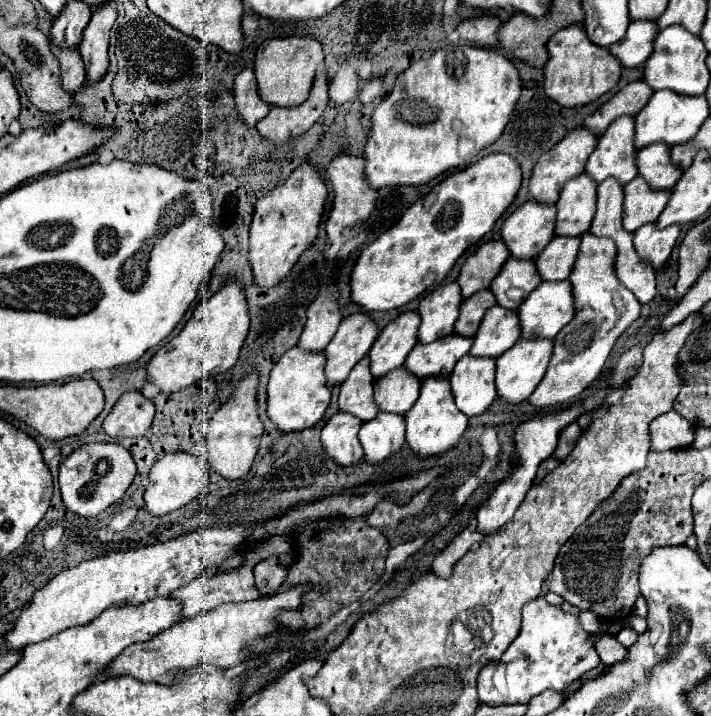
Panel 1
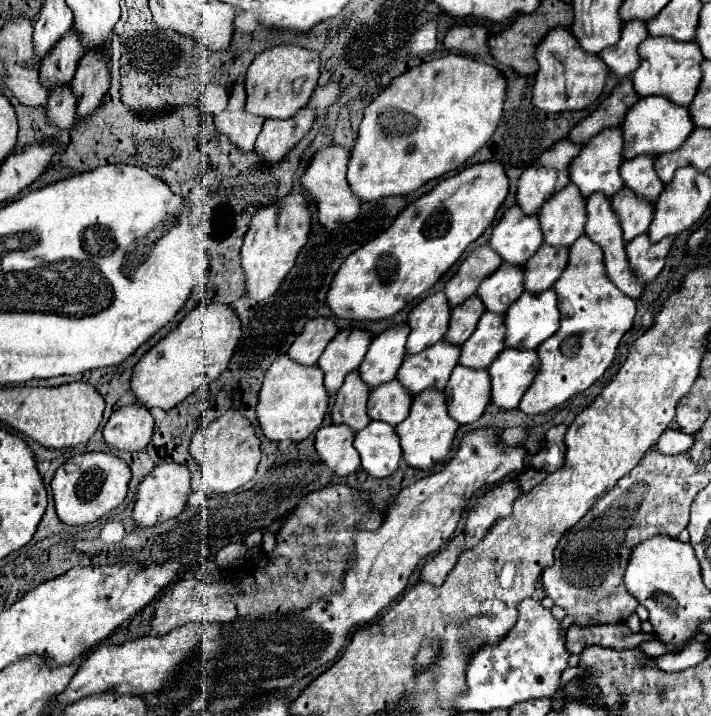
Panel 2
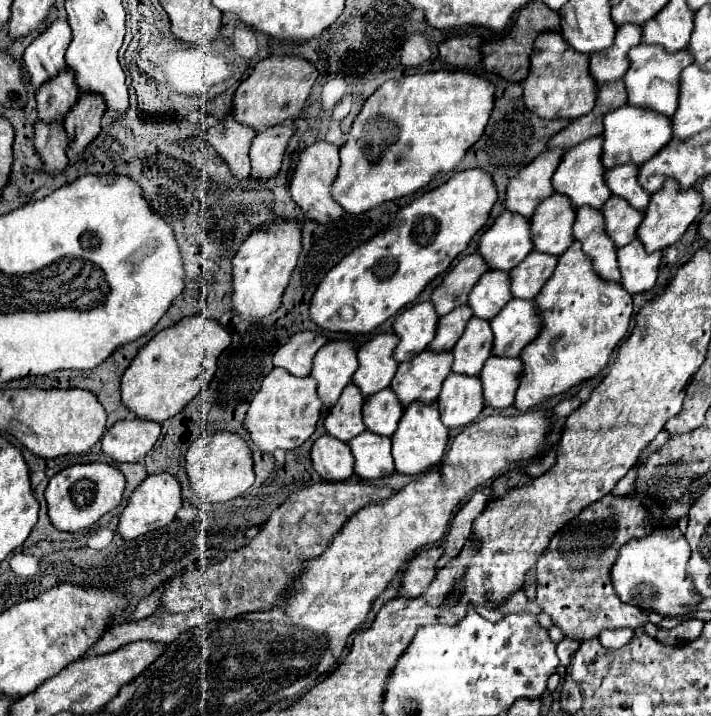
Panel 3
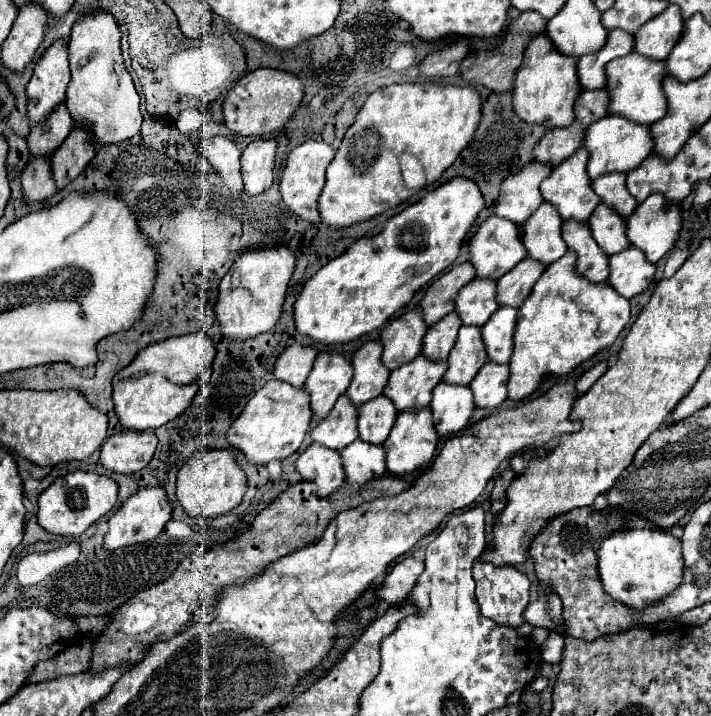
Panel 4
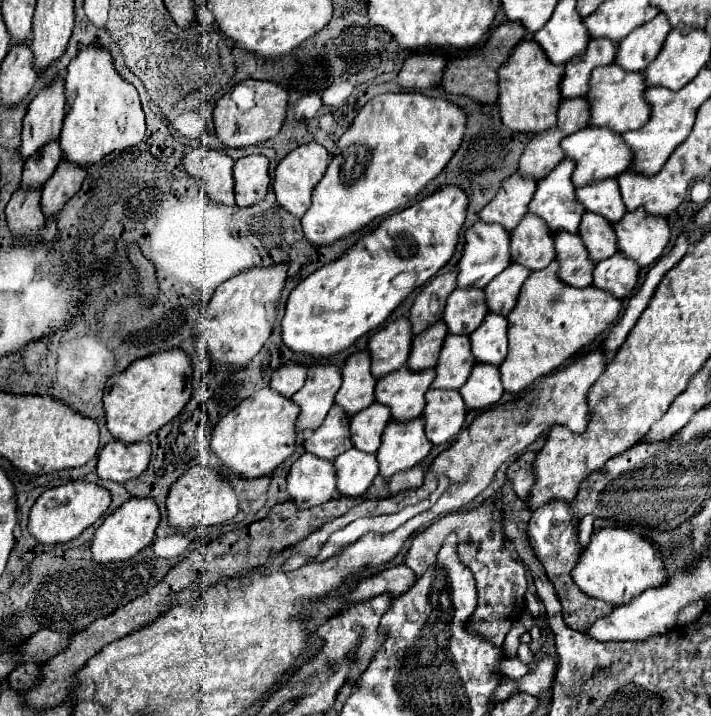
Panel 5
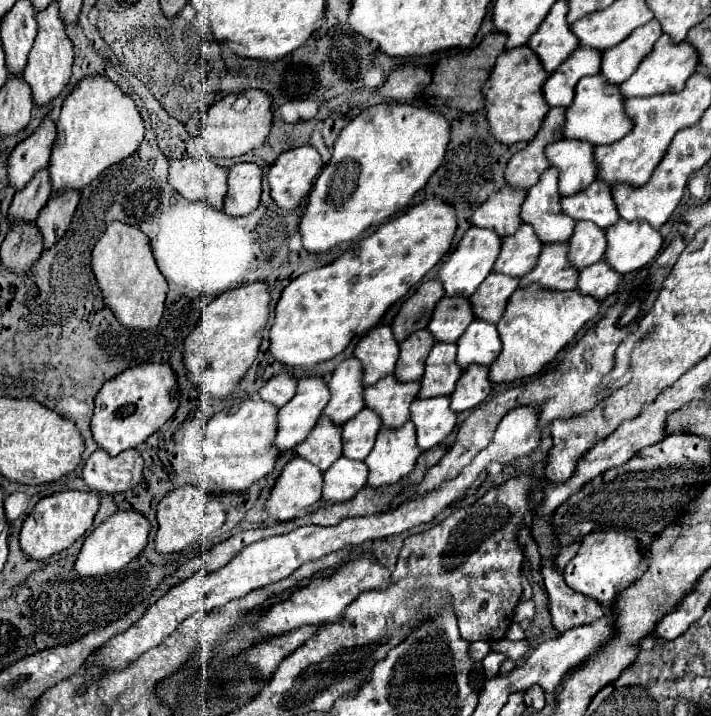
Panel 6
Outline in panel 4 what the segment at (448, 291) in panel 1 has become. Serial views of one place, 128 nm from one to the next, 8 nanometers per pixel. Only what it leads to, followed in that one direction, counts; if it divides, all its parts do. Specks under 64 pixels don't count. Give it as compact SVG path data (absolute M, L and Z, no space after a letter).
M418 310L406 312L392 320L380 334L380 344L384 348L382 362L388 370L404 364L404 360L414 360L420 354L422 338L426 334L426 324Z

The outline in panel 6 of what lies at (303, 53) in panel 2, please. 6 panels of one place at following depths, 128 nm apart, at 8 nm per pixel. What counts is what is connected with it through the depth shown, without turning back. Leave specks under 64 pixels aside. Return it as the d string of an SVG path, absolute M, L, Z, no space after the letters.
M250 90L250 98L248 98L248 106L238 112L232 108L234 96L226 96L222 100L218 100L210 110L208 110L208 118L200 130L202 140L204 140L204 150L208 152L210 158L240 158L242 154L256 150L264 144L270 126L272 126L272 112L270 112L270 96L260 92L260 90Z

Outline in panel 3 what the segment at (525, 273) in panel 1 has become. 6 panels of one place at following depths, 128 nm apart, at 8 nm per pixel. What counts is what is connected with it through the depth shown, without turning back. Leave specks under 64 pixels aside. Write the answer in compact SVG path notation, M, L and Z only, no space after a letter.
M488 270L480 276L478 284L468 294L468 306L472 314L482 320L492 320L510 302L508 274Z

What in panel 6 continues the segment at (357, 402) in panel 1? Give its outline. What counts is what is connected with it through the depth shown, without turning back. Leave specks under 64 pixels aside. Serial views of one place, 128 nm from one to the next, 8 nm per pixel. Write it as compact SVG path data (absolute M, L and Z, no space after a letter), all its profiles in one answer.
M320 416L308 438L294 448L294 454L302 460L308 460L310 464L316 464L322 472L326 472L332 462L342 456L340 428L332 424L326 416Z

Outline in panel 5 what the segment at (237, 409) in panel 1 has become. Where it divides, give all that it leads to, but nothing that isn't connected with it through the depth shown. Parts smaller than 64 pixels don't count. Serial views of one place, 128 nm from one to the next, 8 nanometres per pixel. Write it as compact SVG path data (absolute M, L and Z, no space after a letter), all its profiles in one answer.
M194 466L182 478L178 478L166 498L168 524L178 532L188 532L200 526L224 524L238 512L238 498L228 486L228 480L210 466Z

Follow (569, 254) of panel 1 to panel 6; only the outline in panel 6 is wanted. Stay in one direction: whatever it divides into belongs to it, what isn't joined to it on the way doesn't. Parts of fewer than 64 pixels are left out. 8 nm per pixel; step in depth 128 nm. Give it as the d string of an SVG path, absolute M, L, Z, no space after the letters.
M490 274L484 284L468 298L474 310L474 318L484 320L488 324L496 324L506 308L508 298L518 288L518 278L502 276L502 274Z

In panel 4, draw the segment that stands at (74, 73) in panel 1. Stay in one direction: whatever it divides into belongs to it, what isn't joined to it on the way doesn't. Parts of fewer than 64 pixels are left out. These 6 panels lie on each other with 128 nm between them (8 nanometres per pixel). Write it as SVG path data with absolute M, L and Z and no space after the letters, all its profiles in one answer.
M38 158L28 162L28 166L20 176L20 184L22 184L22 200L30 208L36 208L46 200L50 200L56 194L54 180L50 176L50 160Z

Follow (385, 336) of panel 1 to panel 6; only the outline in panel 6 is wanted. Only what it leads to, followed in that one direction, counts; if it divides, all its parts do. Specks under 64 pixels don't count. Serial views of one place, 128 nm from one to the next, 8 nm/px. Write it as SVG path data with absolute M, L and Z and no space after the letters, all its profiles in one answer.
M344 360L332 374L328 382L330 400L324 408L324 416L328 416L336 426L342 426L352 416L356 416L364 408L362 400L362 366L358 360Z

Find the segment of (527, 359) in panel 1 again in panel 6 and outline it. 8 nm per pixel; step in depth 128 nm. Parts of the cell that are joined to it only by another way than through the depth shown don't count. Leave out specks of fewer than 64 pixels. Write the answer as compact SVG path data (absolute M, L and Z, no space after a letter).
M472 364L468 366L460 380L456 382L454 392L450 394L450 408L452 412L464 412L476 408L484 402L492 392L492 384L488 380L488 366Z

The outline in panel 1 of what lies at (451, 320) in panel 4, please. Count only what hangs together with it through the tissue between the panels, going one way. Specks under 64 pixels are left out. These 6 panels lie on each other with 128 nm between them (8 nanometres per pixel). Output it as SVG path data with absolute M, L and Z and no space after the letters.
M480 290L476 292L474 296L466 298L462 304L460 304L460 316L456 320L456 326L454 326L454 334L458 336L464 336L464 338L474 338L480 322L482 322L482 316L484 312L496 304L496 298L492 296L490 290Z

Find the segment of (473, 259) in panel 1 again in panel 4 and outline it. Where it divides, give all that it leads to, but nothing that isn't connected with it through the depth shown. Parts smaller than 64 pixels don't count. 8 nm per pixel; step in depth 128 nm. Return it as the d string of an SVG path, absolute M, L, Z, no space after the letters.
M470 262L458 264L454 268L450 268L448 272L440 274L426 290L422 302L420 302L420 310L424 316L426 326L436 324L440 318L444 318L446 314L450 314L454 310L454 298L458 294L458 290L468 284L470 280L474 280L474 266Z

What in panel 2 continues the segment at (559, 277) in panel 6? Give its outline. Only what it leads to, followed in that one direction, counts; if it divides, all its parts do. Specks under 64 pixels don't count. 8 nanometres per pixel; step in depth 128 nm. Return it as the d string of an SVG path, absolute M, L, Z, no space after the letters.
M592 194L592 196L586 198L586 228L584 228L584 234L586 234L592 242L596 242L596 244L602 248L602 252L604 252L604 266L606 266L606 274L610 276L610 280L612 280L624 294L628 294L630 298L638 300L638 296L640 296L644 284L640 284L640 282L632 276L632 272L630 272L630 268L628 268L626 252L624 252L626 242L622 240L622 230L620 230L618 218L616 218L616 214L612 212L610 200L608 200L606 196Z

